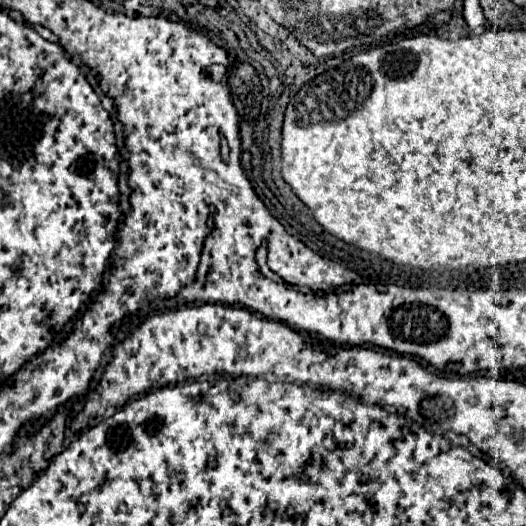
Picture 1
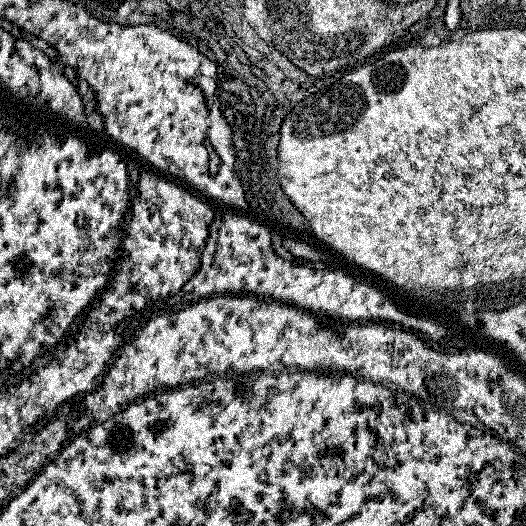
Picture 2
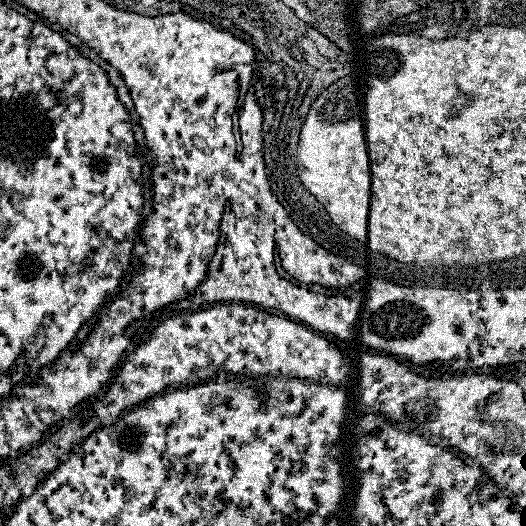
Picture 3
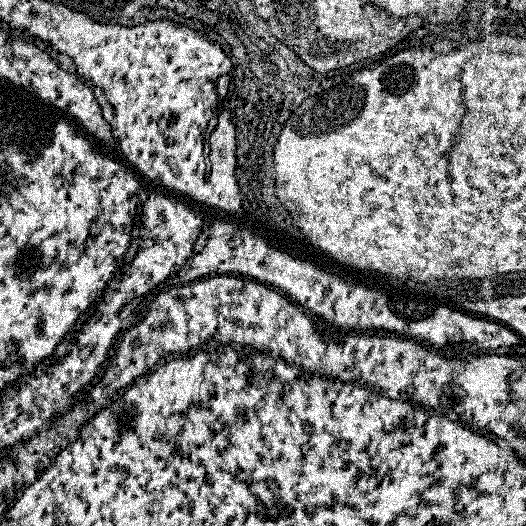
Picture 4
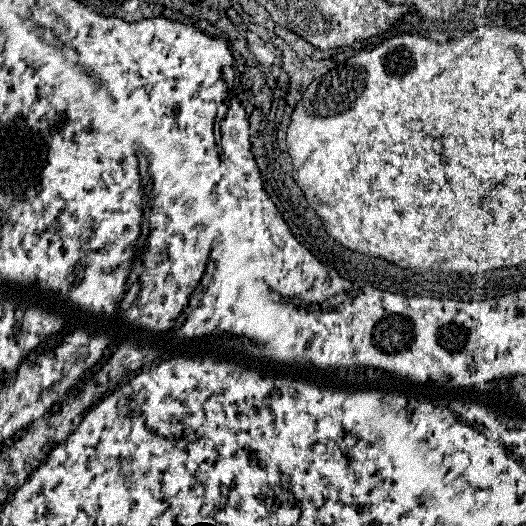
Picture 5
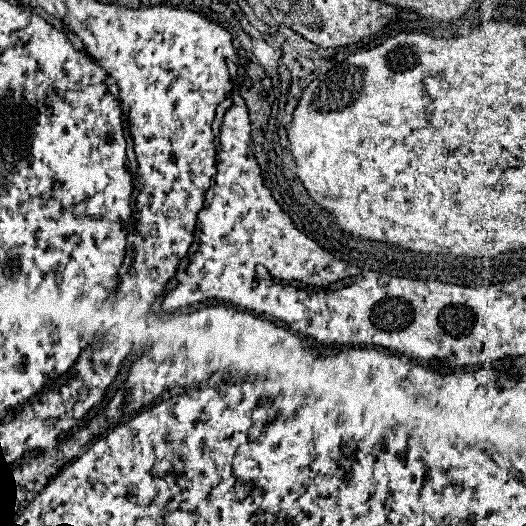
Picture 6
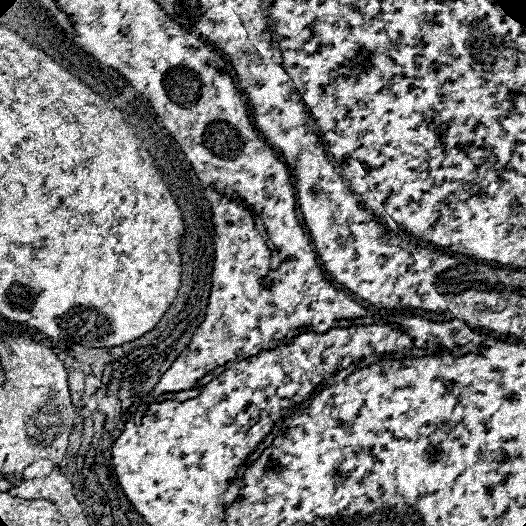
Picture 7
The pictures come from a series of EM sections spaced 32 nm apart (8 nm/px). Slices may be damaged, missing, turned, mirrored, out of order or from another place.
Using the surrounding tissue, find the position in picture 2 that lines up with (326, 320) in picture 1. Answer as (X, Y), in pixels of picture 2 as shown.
(337, 295)

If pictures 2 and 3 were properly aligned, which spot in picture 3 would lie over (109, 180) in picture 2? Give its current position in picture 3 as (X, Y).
(117, 193)

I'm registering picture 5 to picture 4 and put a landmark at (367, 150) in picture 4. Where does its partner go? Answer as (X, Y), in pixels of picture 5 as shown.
(369, 136)

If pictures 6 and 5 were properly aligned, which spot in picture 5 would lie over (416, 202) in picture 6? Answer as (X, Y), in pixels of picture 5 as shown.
(410, 214)

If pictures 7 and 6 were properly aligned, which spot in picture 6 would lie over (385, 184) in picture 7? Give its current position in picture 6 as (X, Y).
(237, 407)

